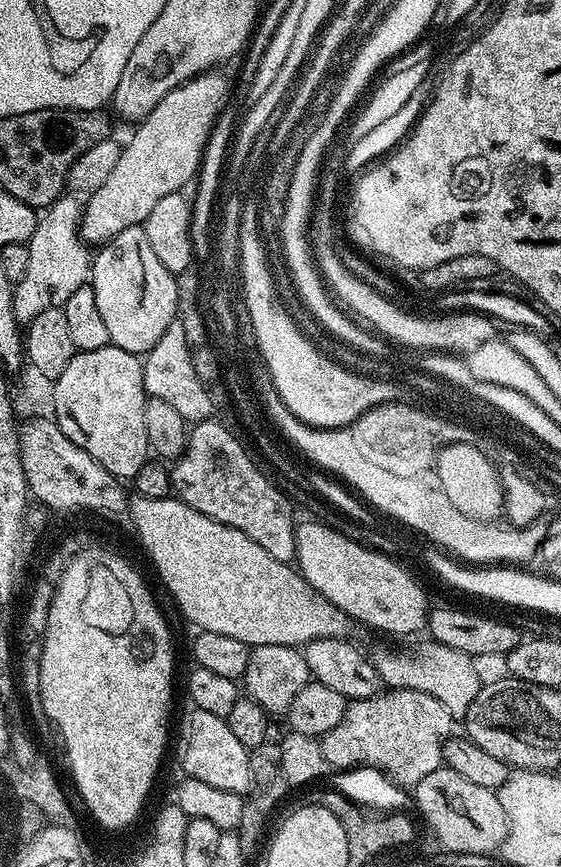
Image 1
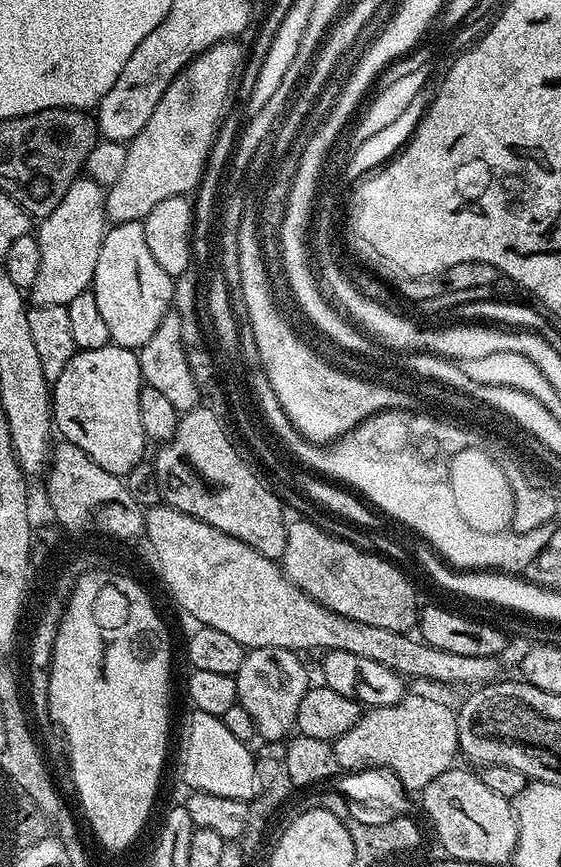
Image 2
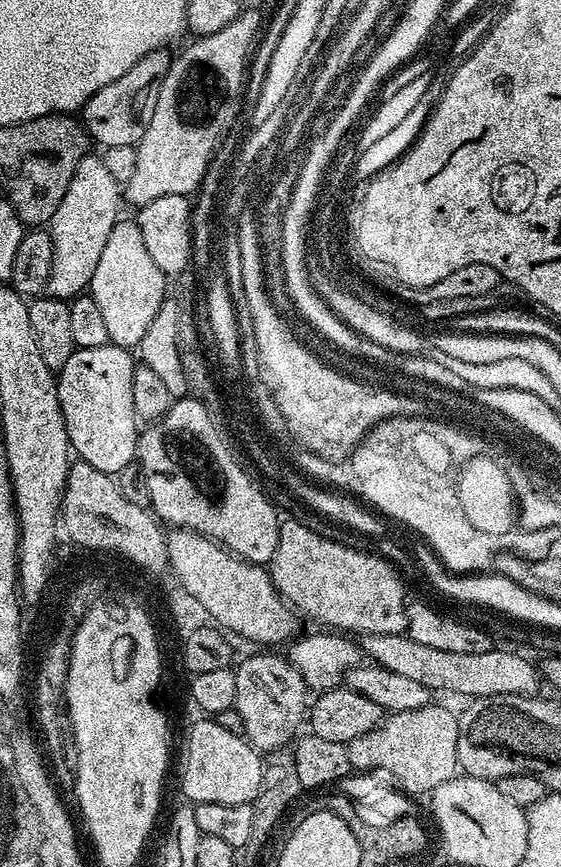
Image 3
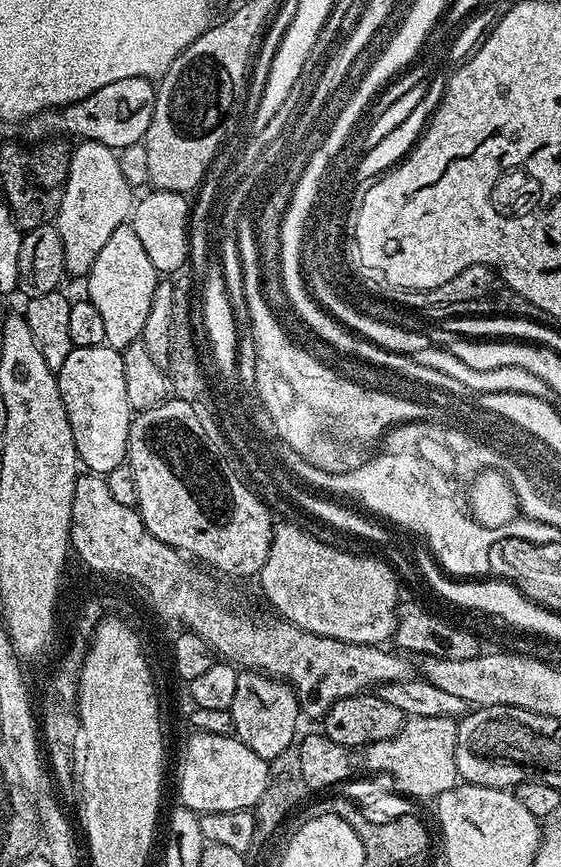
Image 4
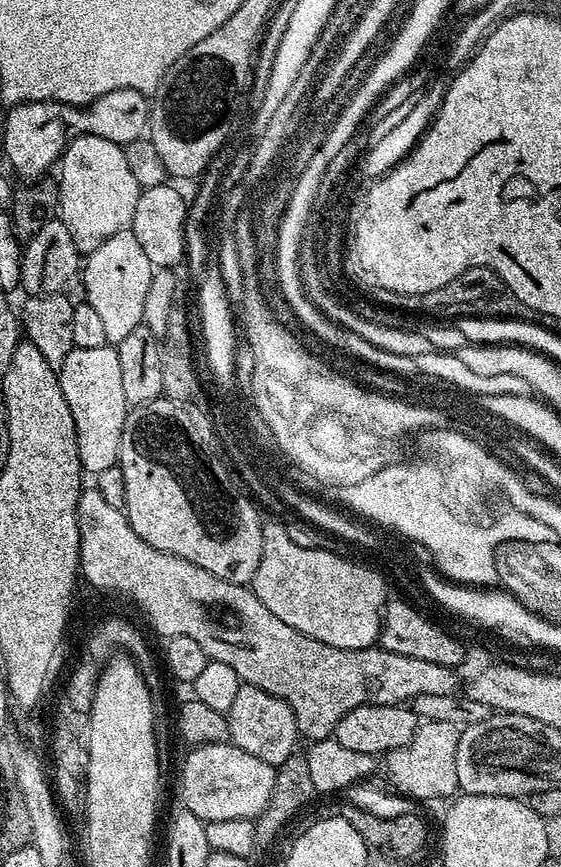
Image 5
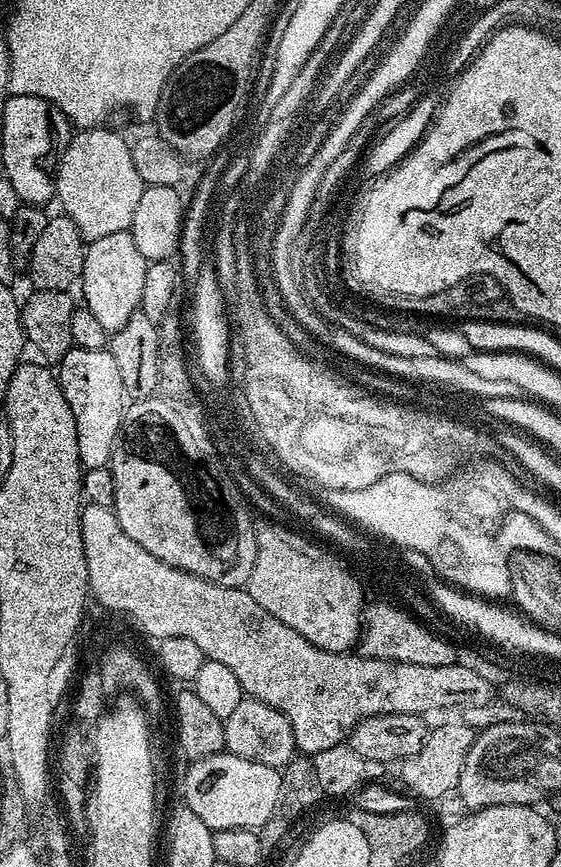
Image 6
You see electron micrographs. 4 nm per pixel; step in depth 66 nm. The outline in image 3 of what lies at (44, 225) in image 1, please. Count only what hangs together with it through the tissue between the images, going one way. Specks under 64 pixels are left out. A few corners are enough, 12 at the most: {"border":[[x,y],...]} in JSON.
{"border":[[84,156],[50,221],[47,295],[91,285],[122,185]]}

